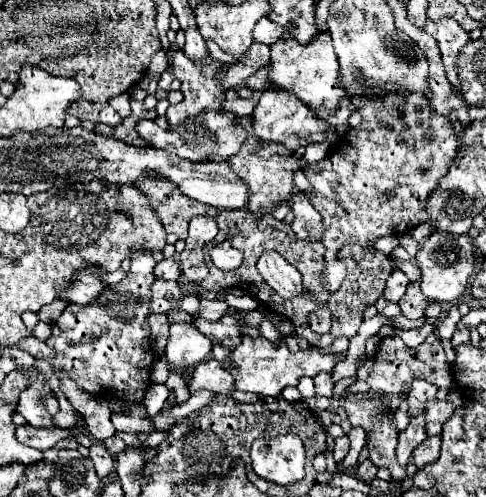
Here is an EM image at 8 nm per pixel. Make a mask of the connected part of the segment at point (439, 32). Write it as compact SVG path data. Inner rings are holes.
M441 18L439 22L427 20L423 30L437 40L439 50L441 50L441 58L443 58L443 64L445 64L447 78L455 88L459 88L455 60L457 60L459 50L469 42L469 34L453 18Z

